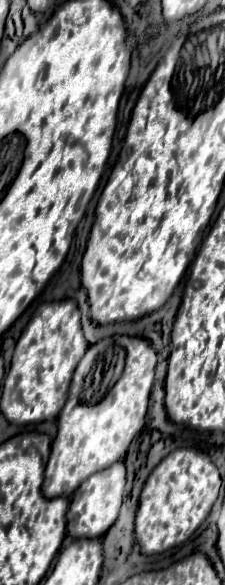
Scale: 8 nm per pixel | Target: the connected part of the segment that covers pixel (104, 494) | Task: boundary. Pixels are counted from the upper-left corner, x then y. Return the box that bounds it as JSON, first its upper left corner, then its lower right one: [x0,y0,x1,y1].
[68,461,126,539]

